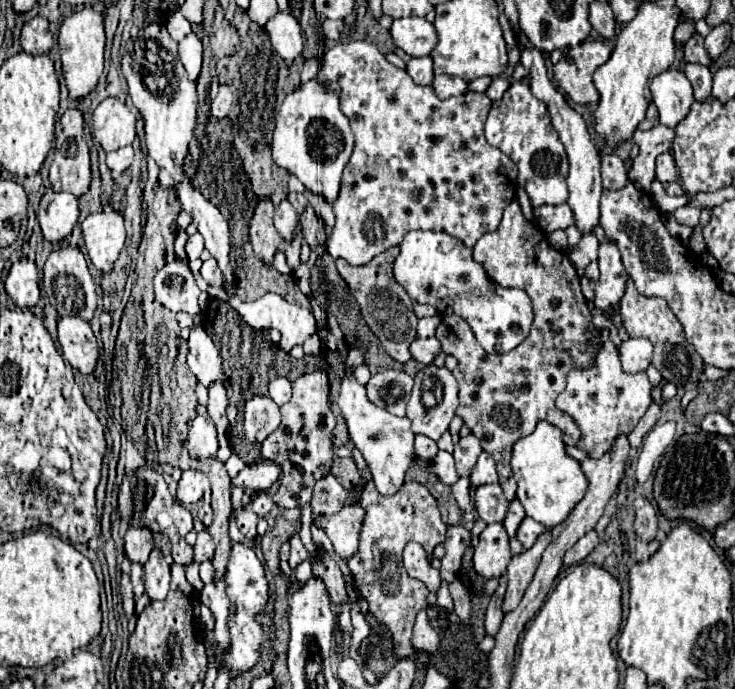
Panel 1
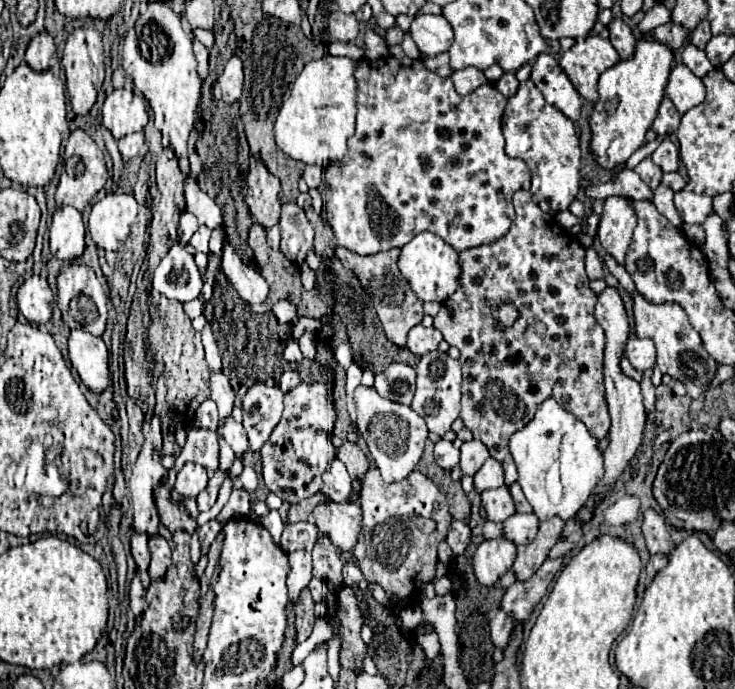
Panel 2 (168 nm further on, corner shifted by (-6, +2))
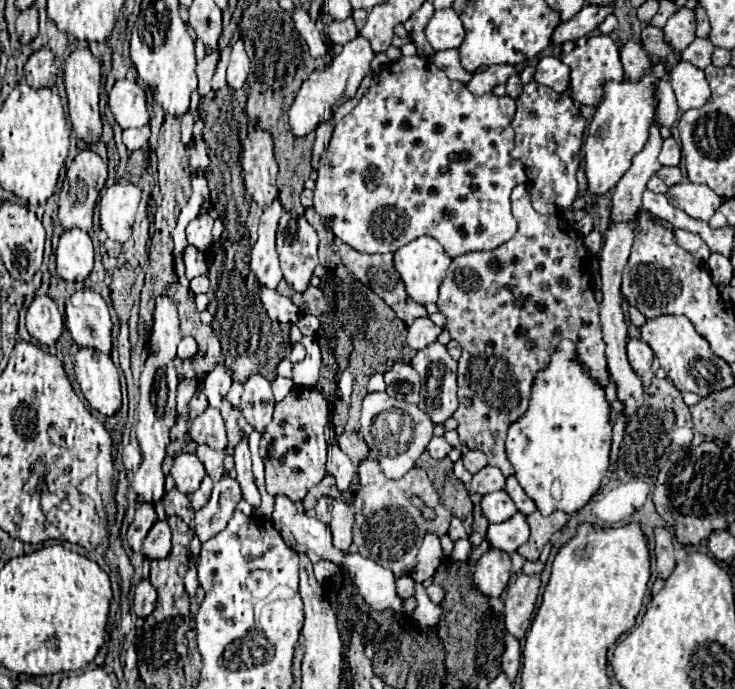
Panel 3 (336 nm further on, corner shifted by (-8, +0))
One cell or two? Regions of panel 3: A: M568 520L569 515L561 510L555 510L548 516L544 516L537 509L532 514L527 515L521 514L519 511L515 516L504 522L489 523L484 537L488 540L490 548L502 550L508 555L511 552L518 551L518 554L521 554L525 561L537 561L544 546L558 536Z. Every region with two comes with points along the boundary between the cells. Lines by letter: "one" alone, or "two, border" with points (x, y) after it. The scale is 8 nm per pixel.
A: two, border (525, 515), (524, 519), (529, 528), (529, 537), (517, 550)

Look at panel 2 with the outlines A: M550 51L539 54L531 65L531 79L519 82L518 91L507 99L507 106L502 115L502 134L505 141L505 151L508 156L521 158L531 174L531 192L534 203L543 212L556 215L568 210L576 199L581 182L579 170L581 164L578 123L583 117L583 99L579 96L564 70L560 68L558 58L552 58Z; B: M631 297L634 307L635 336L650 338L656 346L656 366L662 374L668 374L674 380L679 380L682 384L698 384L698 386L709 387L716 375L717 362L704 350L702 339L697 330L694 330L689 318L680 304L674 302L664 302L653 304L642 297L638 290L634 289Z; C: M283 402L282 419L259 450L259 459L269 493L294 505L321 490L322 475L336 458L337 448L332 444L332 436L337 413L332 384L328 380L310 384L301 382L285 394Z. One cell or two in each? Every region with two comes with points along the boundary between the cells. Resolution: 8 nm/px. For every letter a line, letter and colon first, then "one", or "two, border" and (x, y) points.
A: two, border (531, 78), (531, 81), (542, 97), (559, 109), (577, 126)
B: one
C: one

